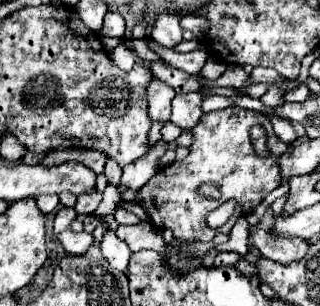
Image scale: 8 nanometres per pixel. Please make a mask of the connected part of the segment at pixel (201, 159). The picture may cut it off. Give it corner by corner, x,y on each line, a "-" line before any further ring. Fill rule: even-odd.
238,106
202,114
198,126
194,126
190,132
192,132
190,154
182,162
164,166
150,182
146,182
146,186
136,190
136,198
132,202
146,210
156,228
160,230
170,228
174,232
174,238
210,242
218,232
228,234
238,216
250,214
274,188
280,186
282,178
276,166
276,156
286,152
286,144
274,134
268,116
-
252,126
262,126
266,130
268,138
266,144
270,150
270,158
260,158
256,154
250,138
-
206,182
218,186
222,194
220,200
200,196
200,186
-
230,198
238,202
238,214
230,218
222,228
210,228
206,224
208,212
218,208
222,202

